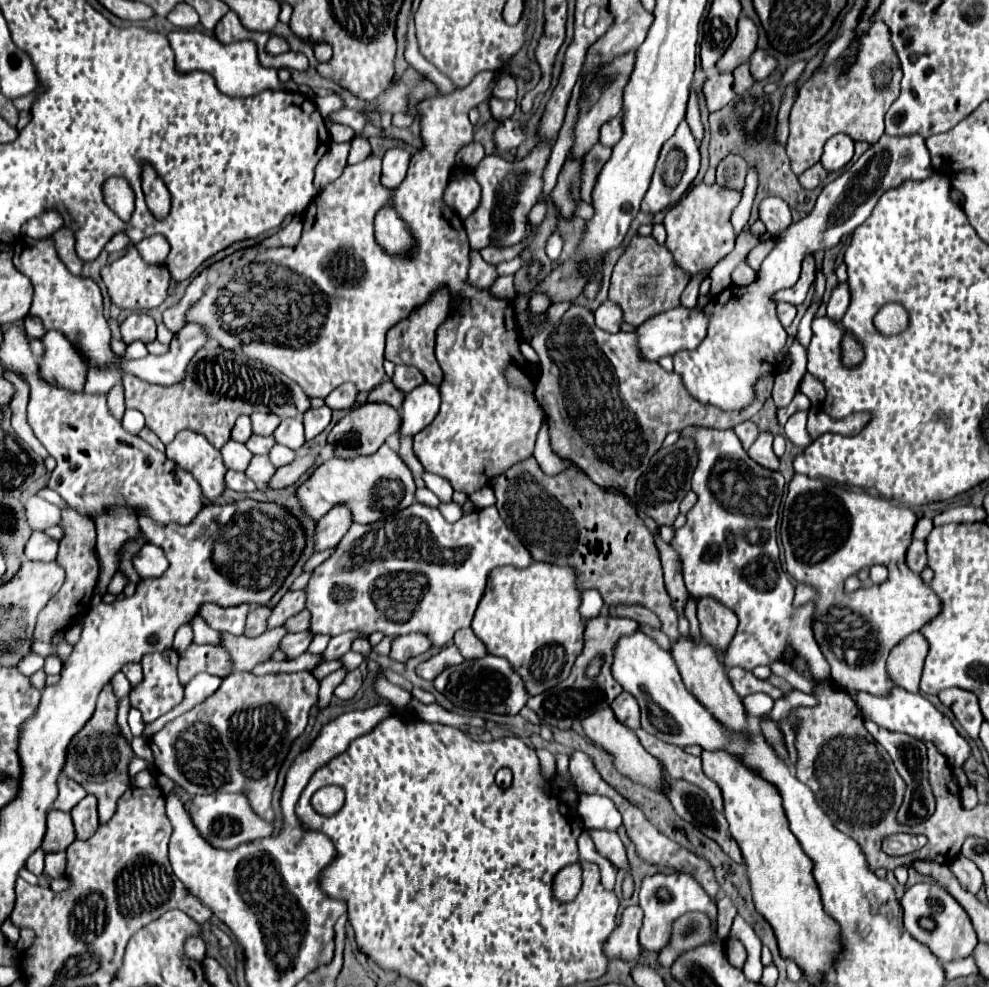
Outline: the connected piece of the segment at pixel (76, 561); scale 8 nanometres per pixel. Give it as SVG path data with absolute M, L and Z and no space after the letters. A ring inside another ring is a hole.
M62 510L62 522L60 526L66 530L66 536L60 540L60 552L56 562L66 570L66 582L60 588L60 592L40 610L38 622L34 628L34 638L40 642L50 642L54 630L66 628L74 616L88 612L90 608L90 598L96 586L98 578L98 564L94 558L94 542L96 542L96 528L94 522L74 510ZM86 596L86 608L82 606L82 600Z

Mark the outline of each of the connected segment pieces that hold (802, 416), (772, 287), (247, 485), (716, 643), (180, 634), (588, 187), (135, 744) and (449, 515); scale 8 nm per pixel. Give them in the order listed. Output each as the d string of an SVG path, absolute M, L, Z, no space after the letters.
M800 410L800 412L792 414L784 426L790 442L796 442L796 446L800 446L800 448L806 448L812 442L806 432L806 416L808 416L808 410Z
M884 134L876 144L872 144L858 158L858 162L854 162L836 180L826 184L824 190L820 192L818 200L816 200L814 210L806 218L792 224L788 230L780 232L780 236L772 236L776 240L776 248L762 262L762 268L760 268L756 280L750 286L726 288L722 294L718 294L704 308L706 312L712 312L712 324L708 326L706 338L700 342L698 348L674 354L674 370L676 370L676 374L682 376L688 392L696 400L706 402L706 404L714 404L714 406L718 406L722 410L742 410L748 404L752 404L752 396L754 396L752 386L754 386L754 382L760 376L774 372L774 368L778 366L776 354L784 348L784 342L786 342L786 332L784 332L784 328L782 328L782 324L780 324L780 320L776 316L776 304L772 302L772 294L776 294L776 290L790 288L790 286L794 286L798 282L800 264L802 264L804 254L816 252L816 250L826 250L828 246L836 246L842 236L852 234L854 228L860 226L872 214L872 208L876 206L876 202L878 202L878 198L882 196L884 190L894 188L896 184L902 184L904 180L910 180L910 178L912 180L928 178L930 174L932 174L930 154L928 154L928 148L926 148L924 138L920 134L910 134L910 136L888 136L888 134Z
M234 470L228 472L228 476L226 476L226 486L228 486L230 490L236 490L236 492L252 492L252 490L256 490L256 484L254 484L246 474L234 472Z
M700 598L698 620L704 642L714 646L716 652L724 652L726 644L732 640L738 626L736 614L732 614L730 608L726 608L714 598Z
M184 626L176 632L176 638L174 638L174 650L176 652L184 652L188 646L192 644L192 628L190 626Z
M596 144L592 146L592 150L586 154L586 162L584 162L584 184L582 184L582 200L584 202L592 202L592 192L594 192L594 184L596 184L596 178L602 170L602 166L606 164L608 156L612 154L612 148L608 146L602 146L602 144Z
M134 738L130 744L132 744L134 754L136 754L138 758L150 760L150 764L152 764L152 768L154 768L154 762L152 762L152 752L150 752L150 748L148 748L148 742L146 742L144 738Z
M456 502L440 504L440 512L446 516L446 520L448 520L448 522L456 522L456 520L460 520L460 518L464 516L462 506L460 506L460 504L456 504Z

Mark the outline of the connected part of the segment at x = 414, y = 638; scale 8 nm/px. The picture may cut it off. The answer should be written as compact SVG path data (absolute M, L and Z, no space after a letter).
M412 632L408 636L400 636L398 640L394 640L390 658L398 660L398 662L406 662L408 658L418 656L418 654L430 650L430 648L432 648L432 642L430 642L430 638L426 634Z

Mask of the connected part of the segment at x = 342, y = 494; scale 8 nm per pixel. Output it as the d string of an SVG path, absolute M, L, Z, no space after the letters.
M384 444L376 454L370 456L358 456L352 460L332 458L320 464L312 472L312 476L298 488L298 498L314 520L320 520L330 508L344 504L352 508L354 522L370 524L414 504L414 492L416 484L410 468L398 456L398 452Z

